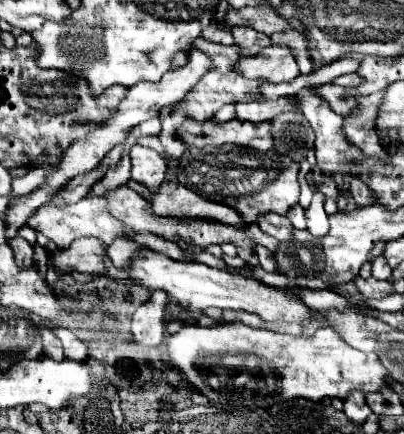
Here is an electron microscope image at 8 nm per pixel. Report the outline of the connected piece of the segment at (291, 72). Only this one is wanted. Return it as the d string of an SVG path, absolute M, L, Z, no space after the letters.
M269 46L259 56L241 58L235 68L245 78L261 78L267 82L291 82L299 76L297 62L287 46Z

